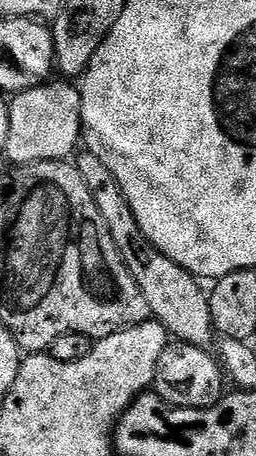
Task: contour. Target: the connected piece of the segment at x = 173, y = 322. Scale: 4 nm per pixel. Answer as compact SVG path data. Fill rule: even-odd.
M89 150L79 151L76 167L80 178L84 178L84 186L88 186L88 194L92 194L92 202L96 202L96 210L100 210L100 218L104 218L104 226L108 226L112 234L112 242L116 242L116 250L120 250L124 266L128 266L136 286L140 286L140 294L144 294L144 302L148 302L151 317L159 320L175 341L197 348L213 349L216 333L210 298L207 289L201 288L203 285L199 277L176 266L172 258L160 254L160 250L148 242L140 230L140 222L136 222L132 214L132 206L128 206L128 198L124 198L124 190L120 190L120 182L112 178L112 170L108 170L108 166L104 166L96 154Z

